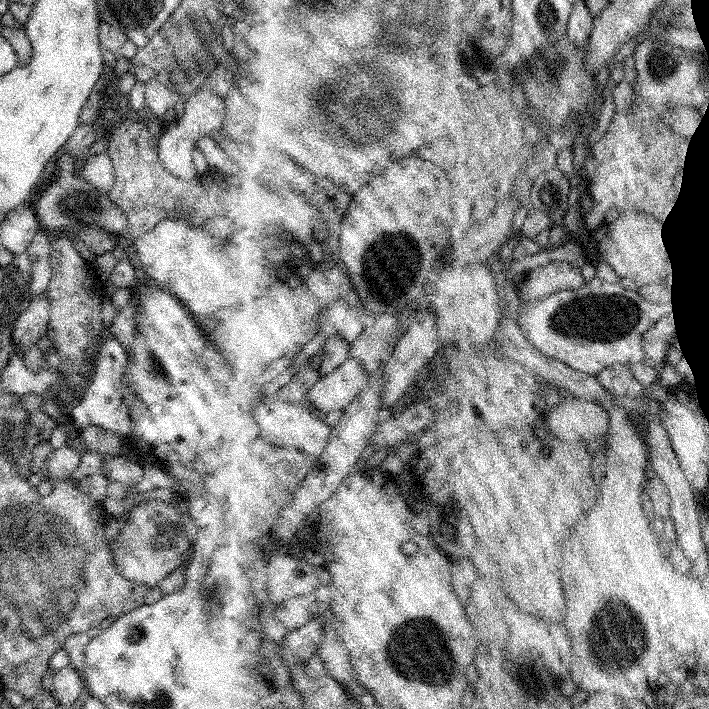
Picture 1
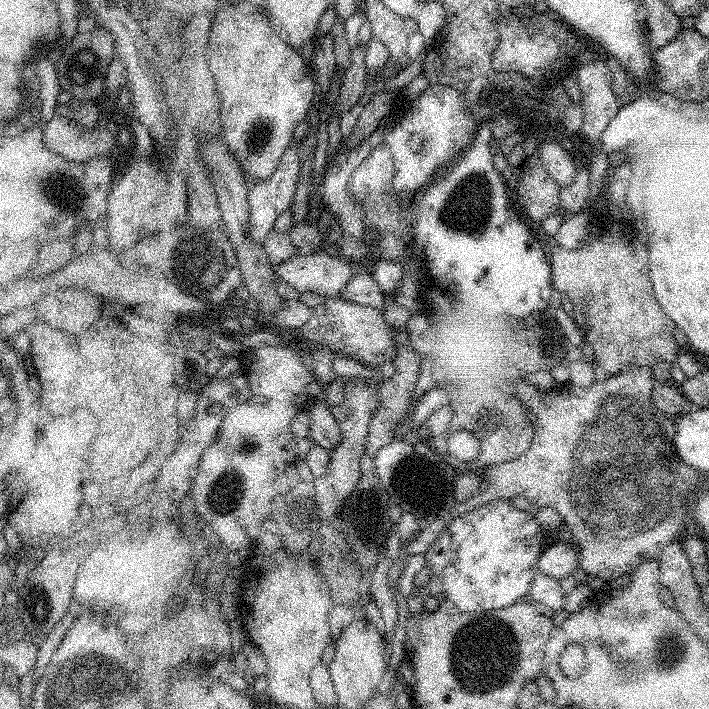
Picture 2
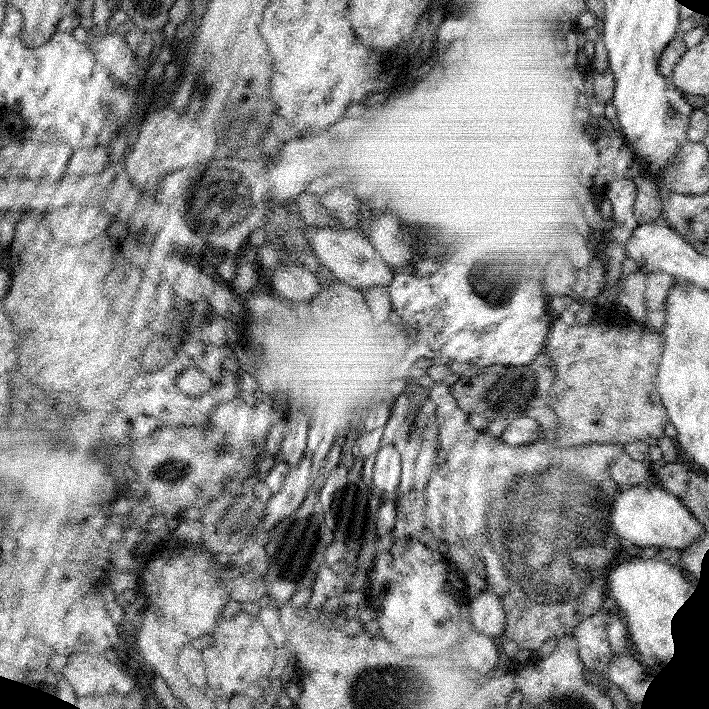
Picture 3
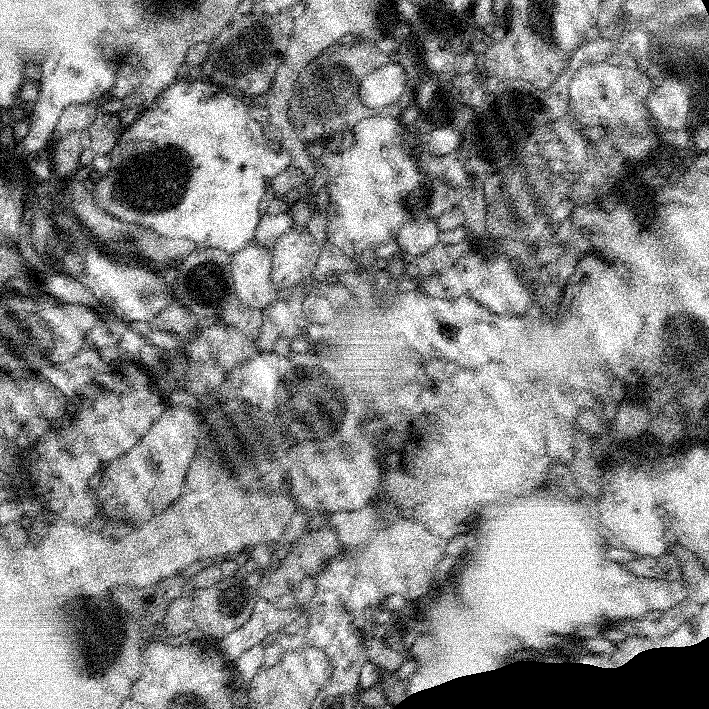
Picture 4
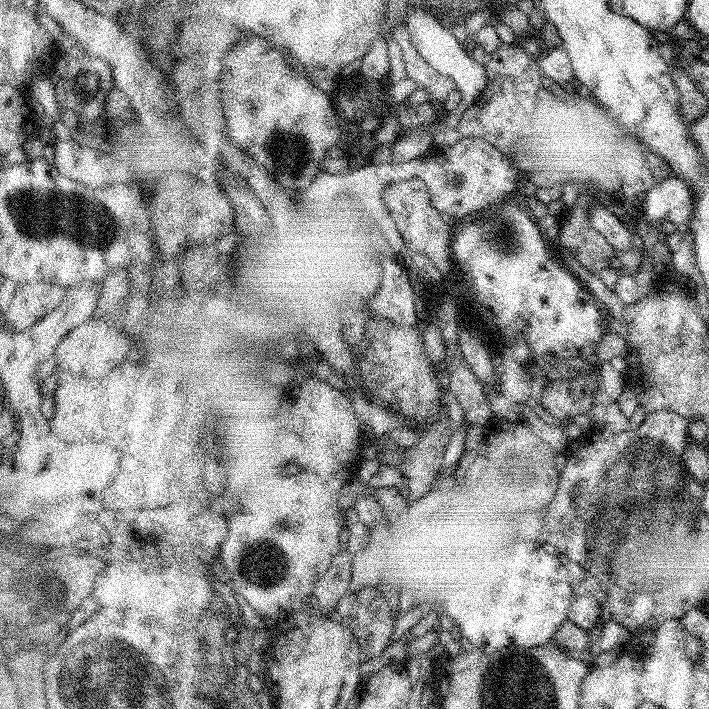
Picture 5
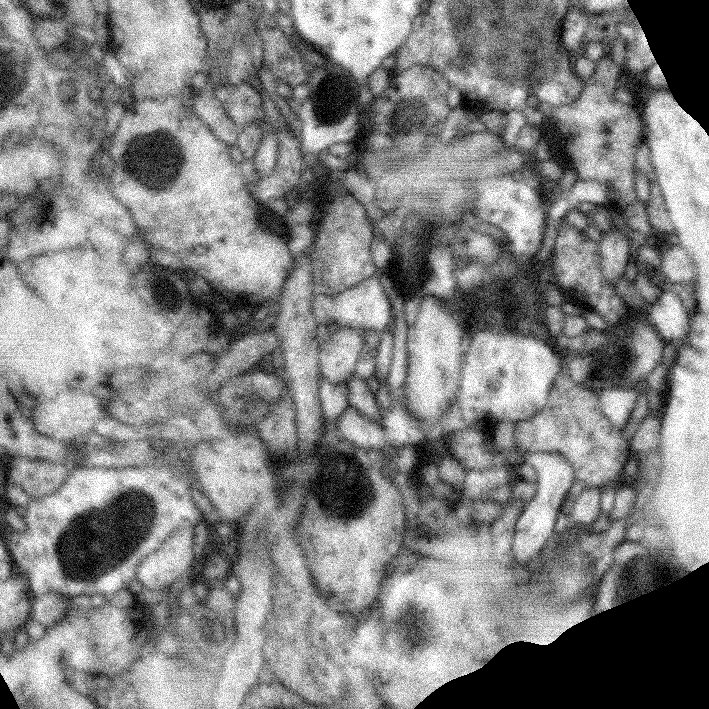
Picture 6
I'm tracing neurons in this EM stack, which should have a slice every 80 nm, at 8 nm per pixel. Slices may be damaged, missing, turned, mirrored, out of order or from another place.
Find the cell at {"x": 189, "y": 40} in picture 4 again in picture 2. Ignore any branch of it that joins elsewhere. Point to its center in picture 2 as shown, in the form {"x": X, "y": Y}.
{"x": 609, "y": 283}

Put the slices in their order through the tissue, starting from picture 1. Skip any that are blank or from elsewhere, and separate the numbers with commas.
1, 6, 5, 2, 3, 4

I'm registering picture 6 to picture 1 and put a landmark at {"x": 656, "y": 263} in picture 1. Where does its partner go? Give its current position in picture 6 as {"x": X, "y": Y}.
{"x": 76, "y": 633}

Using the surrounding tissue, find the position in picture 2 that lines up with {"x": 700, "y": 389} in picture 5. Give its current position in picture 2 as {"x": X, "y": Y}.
{"x": 653, "y": 334}

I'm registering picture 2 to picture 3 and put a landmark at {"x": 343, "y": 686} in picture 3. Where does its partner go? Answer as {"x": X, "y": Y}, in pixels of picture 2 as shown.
{"x": 440, "y": 654}

